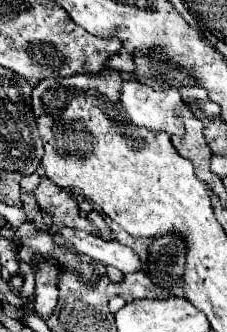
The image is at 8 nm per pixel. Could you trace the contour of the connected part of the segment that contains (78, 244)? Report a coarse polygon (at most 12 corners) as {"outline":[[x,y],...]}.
{"outline":[[76,228],[60,234],[80,254],[122,274],[142,270],[134,250]]}

